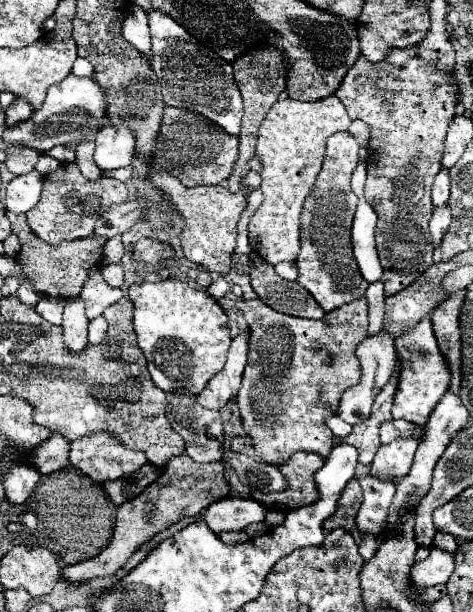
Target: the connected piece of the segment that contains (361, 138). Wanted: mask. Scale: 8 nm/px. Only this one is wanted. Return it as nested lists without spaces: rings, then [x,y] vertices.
[[[352,121],[352,125],[350,125],[348,133],[350,133],[354,139],[358,139],[358,143],[360,143],[360,145],[364,145],[364,147],[368,145],[370,131],[368,131],[368,125],[364,125],[362,121]]]

